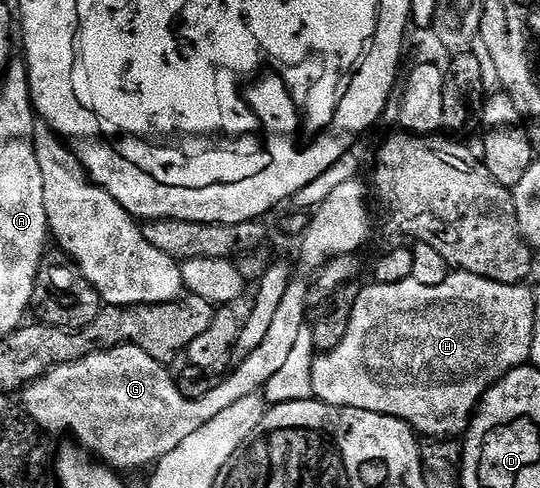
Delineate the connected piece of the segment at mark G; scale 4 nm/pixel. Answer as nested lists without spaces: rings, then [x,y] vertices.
[[[295,277],[284,292],[284,300],[280,300],[280,309],[277,310],[268,328],[268,336],[264,336],[264,344],[260,344],[260,348],[256,348],[252,356],[243,359],[238,364],[239,367],[227,376],[226,382],[219,381],[210,389],[208,396],[203,398],[184,396],[184,392],[180,392],[175,375],[169,374],[163,363],[148,356],[148,352],[144,352],[138,346],[113,346],[111,350],[102,350],[99,354],[93,354],[75,362],[53,366],[46,375],[31,382],[21,391],[21,405],[25,413],[30,415],[30,419],[38,425],[39,431],[47,435],[48,433],[71,434],[75,438],[71,439],[81,449],[115,471],[134,470],[137,466],[153,467],[164,456],[168,456],[172,448],[184,444],[184,440],[188,440],[192,432],[200,432],[200,428],[204,428],[208,420],[216,420],[220,412],[232,408],[232,404],[244,400],[244,396],[265,391],[272,376],[283,367],[292,348],[295,347],[301,326],[308,322],[306,306],[308,307],[309,296],[308,282]]]

